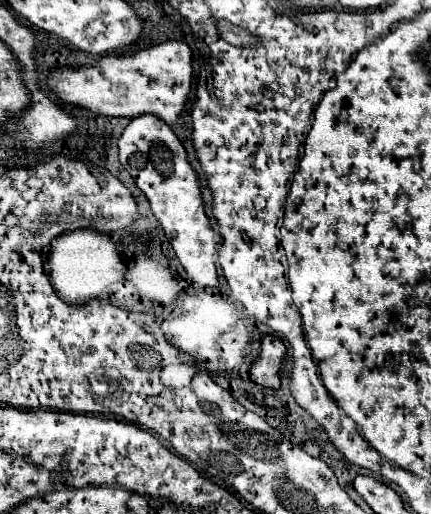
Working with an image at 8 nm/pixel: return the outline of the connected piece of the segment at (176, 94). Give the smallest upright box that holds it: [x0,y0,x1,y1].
[48,41,192,125]

